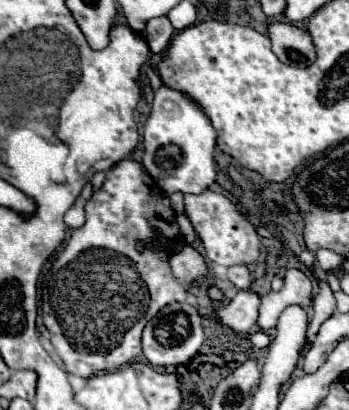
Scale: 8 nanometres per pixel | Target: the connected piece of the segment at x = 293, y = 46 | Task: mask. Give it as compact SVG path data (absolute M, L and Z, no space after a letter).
M273 23L269 27L269 37L273 43L273 53L283 63L293 63L293 67L309 67L317 53L311 35L289 23Z

